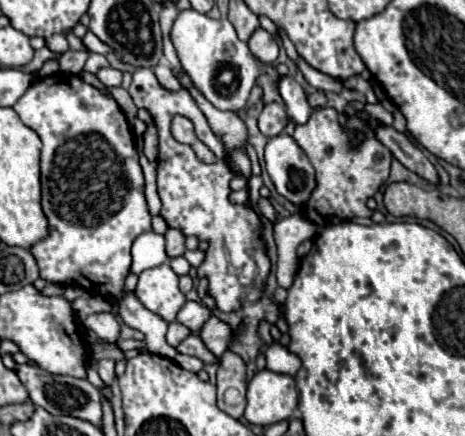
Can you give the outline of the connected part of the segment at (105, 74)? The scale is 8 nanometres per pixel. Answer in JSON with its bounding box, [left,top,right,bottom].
[98,68,122,88]

